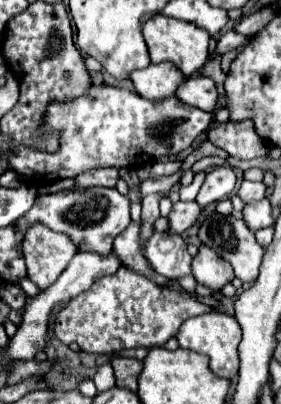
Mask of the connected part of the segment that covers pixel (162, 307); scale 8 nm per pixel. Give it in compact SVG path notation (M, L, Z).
M122 266L116 274L96 280L88 292L82 292L76 300L70 300L58 312L54 332L58 340L64 344L76 342L84 352L110 354L130 348L164 346L168 338L176 336L184 320L210 310L214 308L198 302L186 292L180 292L178 282L158 286Z

